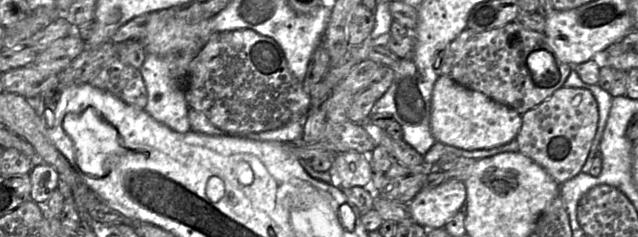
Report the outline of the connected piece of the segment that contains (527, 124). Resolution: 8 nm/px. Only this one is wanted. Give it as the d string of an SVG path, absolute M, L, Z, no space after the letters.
M562 87L522 115L521 129L516 136L519 152L541 166L561 185L582 172L597 131L598 120L597 101L589 90Z

